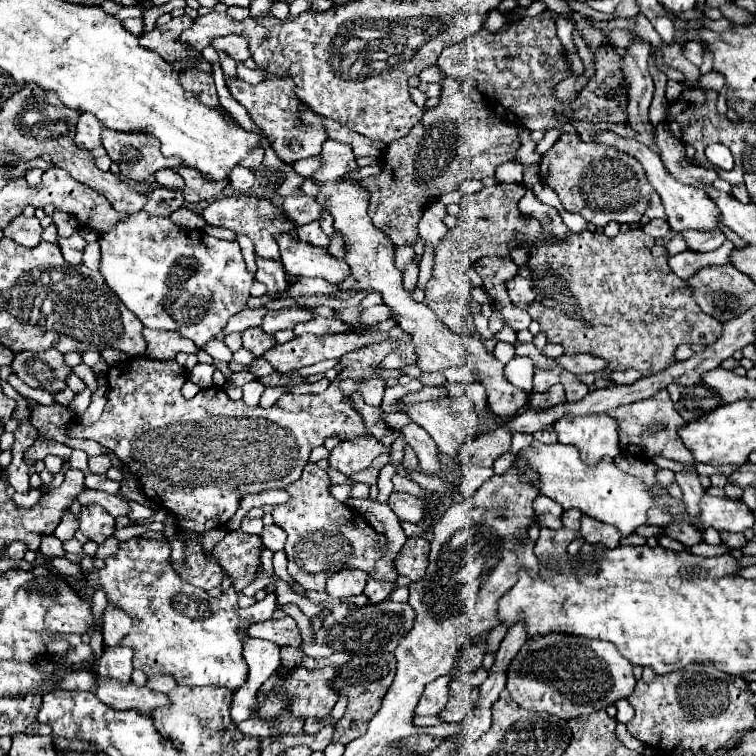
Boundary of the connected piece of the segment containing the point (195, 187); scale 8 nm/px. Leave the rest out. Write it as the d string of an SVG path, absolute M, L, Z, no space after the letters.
M182 167L182 169L174 169L176 173L182 175L184 179L184 201L188 203L196 203L196 201L204 201L204 199L214 199L218 195L222 195L226 191L226 187L230 185L230 181L210 181L210 177L202 177L202 173L198 173L196 169L190 167Z

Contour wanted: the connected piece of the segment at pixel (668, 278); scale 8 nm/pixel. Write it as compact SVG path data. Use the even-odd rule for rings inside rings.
M532 191L520 201L520 209L528 211L540 221L542 233L536 239L536 247L528 255L524 267L506 281L512 303L526 309L546 333L548 343L560 343L568 355L590 353L610 361L614 371L636 369L642 377L654 375L674 365L674 351L682 343L714 343L722 333L722 323L702 313L696 301L690 297L688 285L670 269L666 259L658 259L650 253L656 245L654 237L646 235L638 227L630 227L626 233L606 237L602 231L572 233L554 207L548 207L536 199ZM550 239L562 239L562 243L546 245Z

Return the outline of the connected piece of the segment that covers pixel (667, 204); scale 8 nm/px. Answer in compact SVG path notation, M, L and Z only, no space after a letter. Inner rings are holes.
M594 131L594 137L596 137L596 143L602 143L606 147L614 147L614 149L618 149L618 151L634 157L636 161L640 161L640 165L644 167L646 179L650 179L650 185L662 197L662 205L666 209L668 223L670 223L670 227L674 231L678 231L678 229L700 229L700 231L718 229L720 215L718 215L718 209L716 209L714 201L704 193L704 189L698 189L698 187L692 187L692 185L676 181L672 177L672 173L664 167L664 163L662 163L662 159L660 159L658 153L650 151L646 145L638 143L636 139L624 139L620 135L616 135L614 131Z

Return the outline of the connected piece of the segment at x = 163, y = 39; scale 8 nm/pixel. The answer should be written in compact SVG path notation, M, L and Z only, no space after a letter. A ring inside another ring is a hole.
M182 15L178 19L172 19L170 23L166 25L160 25L156 27L154 31L150 33L144 33L140 35L140 45L146 47L146 49L152 49L156 51L164 61L172 63L174 59L188 59L192 55L198 57L198 63L194 65L196 69L202 69L202 71L212 71L210 63L202 57L202 53L198 51L192 51L192 49L186 49L180 41L178 41L178 35L188 29L192 25L192 19L188 15Z

